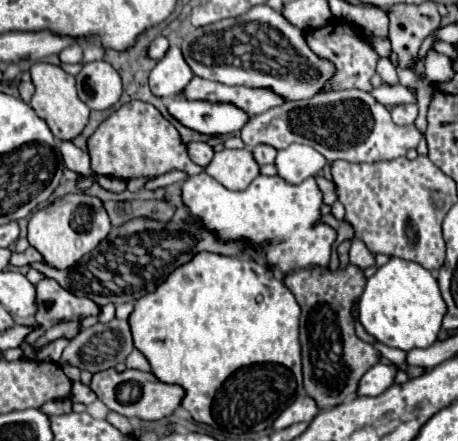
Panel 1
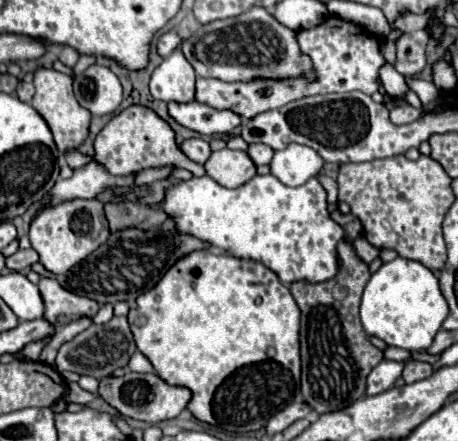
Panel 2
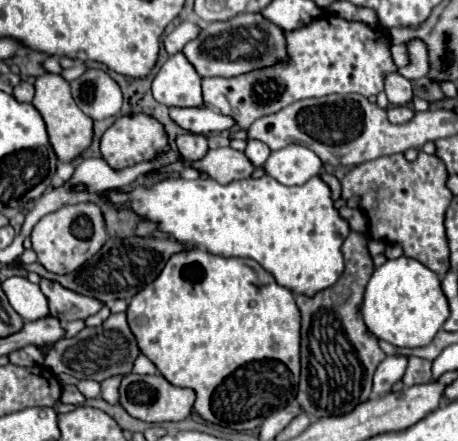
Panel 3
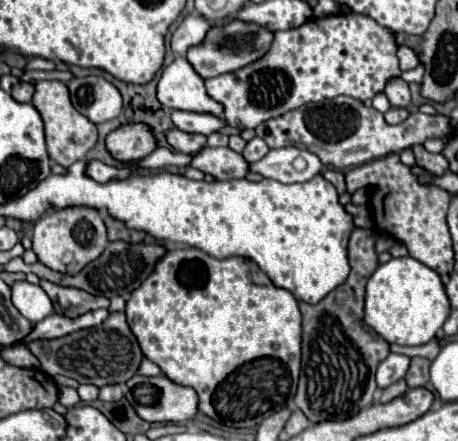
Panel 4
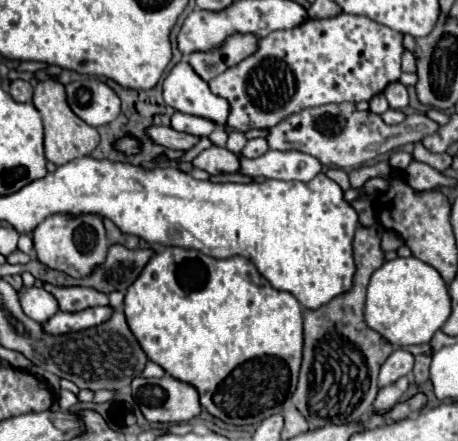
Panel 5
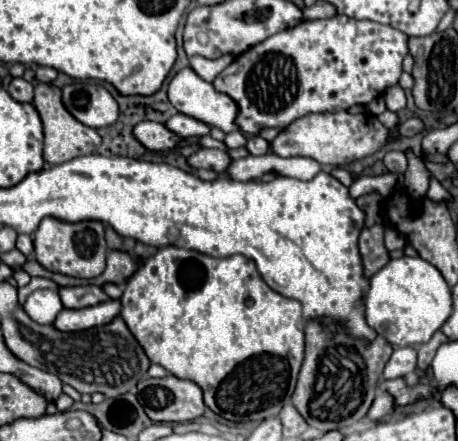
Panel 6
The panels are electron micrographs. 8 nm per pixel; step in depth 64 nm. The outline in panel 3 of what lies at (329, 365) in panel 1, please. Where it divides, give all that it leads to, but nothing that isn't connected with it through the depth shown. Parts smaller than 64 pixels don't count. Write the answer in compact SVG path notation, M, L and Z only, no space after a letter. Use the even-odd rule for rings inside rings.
M352 232L342 246L346 270L340 280L314 298L296 296L302 314L302 376L296 400L306 414L316 418L342 416L370 400L374 370L386 358L378 338L366 328L360 314L364 288L374 272L368 240L366 232Z

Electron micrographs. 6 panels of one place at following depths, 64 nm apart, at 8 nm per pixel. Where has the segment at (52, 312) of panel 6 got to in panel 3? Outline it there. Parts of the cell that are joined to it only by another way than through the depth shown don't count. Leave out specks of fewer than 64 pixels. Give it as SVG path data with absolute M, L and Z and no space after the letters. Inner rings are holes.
M14 276L14 278L8 278L2 282L2 288L12 304L12 308L26 320L40 320L40 318L46 318L50 312L48 312L48 300L46 296L42 294L40 286L38 284L32 284L30 280L26 278L20 278L20 276Z

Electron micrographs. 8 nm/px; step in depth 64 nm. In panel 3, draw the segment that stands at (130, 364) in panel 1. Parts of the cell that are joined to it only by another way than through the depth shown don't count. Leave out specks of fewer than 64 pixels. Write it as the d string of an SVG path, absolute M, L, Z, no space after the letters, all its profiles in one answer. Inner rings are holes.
M140 354L138 358L136 358L136 364L134 364L134 372L136 374L156 374L158 372L158 368L144 356L144 354Z

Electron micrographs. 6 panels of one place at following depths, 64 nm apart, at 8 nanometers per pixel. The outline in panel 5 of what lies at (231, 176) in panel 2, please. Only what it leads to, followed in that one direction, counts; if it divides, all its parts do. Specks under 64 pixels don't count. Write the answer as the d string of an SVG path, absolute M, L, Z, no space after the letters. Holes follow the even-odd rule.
M212 146L212 148L204 150L204 152L200 152L192 160L192 166L194 168L202 168L208 174L216 176L216 174L232 174L232 172L238 172L240 160L238 160L238 156L234 152L230 152L226 148L220 148L220 146Z

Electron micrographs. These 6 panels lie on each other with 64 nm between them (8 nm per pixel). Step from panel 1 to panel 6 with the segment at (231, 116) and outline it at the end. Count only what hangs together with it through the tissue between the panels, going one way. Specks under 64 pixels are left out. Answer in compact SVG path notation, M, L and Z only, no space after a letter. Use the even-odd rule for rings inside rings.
M176 114L176 116L168 118L164 126L166 126L170 132L174 132L176 136L180 136L180 138L204 136L204 134L210 132L206 124L200 124L200 120L192 120L190 116L184 116L184 114Z

